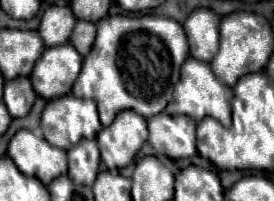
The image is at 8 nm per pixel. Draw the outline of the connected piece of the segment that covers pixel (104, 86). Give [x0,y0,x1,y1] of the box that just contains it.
[72,16,188,126]

